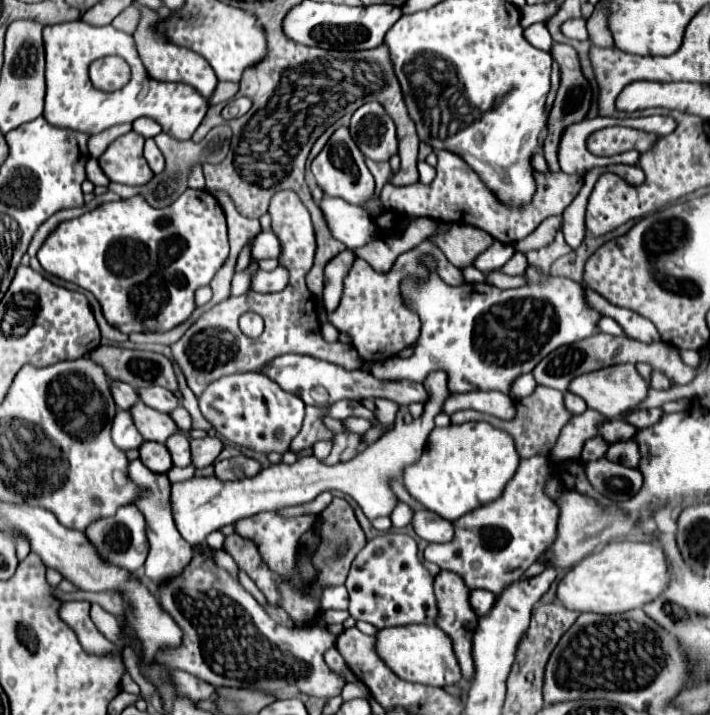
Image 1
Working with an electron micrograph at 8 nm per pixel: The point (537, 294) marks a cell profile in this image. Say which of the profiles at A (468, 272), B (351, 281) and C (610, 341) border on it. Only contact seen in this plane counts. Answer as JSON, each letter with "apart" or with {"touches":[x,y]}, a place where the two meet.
{"A":{"touches":[474,283]},"B":{"touches":[411,306]},"C":{"touches":[560,346]}}

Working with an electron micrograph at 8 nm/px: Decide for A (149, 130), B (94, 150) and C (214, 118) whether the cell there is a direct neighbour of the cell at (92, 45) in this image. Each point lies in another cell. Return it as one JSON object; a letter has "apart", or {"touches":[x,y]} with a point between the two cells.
{"A":{"touches":[152,119]},"B":{"touches":[110,126]},"C":{"touches":[202,120]}}

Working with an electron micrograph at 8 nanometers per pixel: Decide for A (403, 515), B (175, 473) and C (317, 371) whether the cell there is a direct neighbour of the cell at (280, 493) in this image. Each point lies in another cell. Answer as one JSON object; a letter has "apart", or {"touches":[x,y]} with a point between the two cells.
{"A":{"touches":[393,507]},"B":{"touches":[184,480]},"C":{"touches":[426,391]}}

